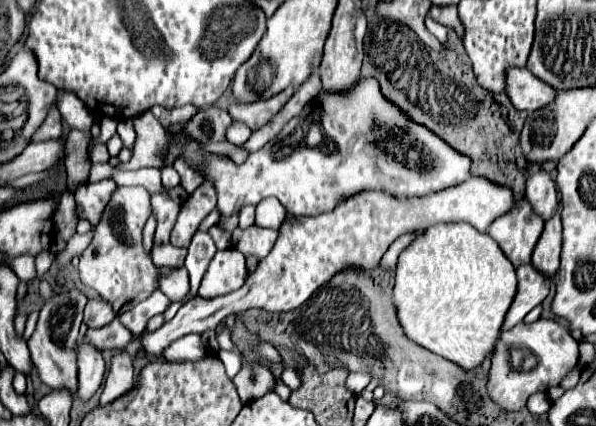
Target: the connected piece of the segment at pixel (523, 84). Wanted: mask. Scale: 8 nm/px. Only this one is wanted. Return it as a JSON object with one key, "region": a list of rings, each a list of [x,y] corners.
{"region":[[[513,67],[507,71],[505,91],[517,109],[525,109],[529,113],[545,107],[547,103],[553,103],[557,95],[553,87],[547,87],[547,83],[535,79],[535,75],[531,75],[531,71],[525,67]]]}

